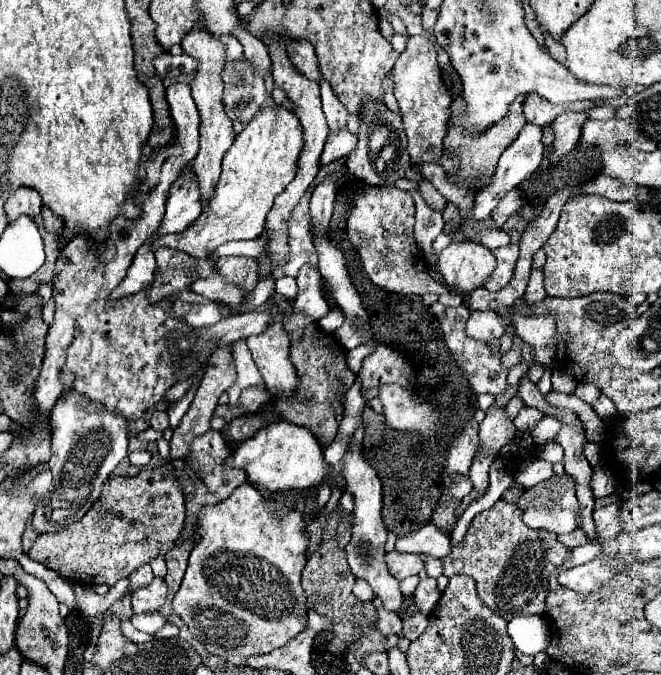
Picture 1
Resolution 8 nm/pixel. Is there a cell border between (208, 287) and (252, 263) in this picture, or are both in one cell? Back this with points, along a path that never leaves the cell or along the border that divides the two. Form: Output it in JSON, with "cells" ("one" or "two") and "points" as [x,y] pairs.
{"cells":"two","points":[[215,269],[228,284],[242,289],[244,294],[247,295]]}

